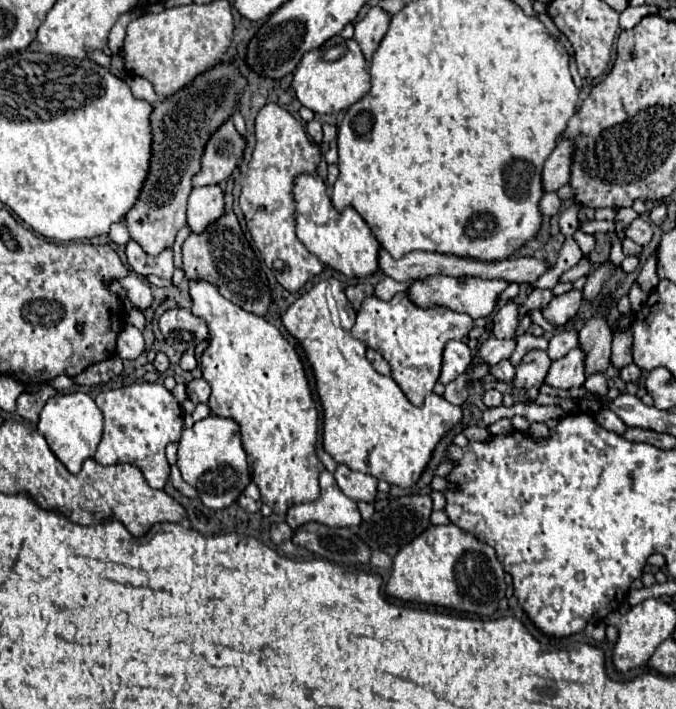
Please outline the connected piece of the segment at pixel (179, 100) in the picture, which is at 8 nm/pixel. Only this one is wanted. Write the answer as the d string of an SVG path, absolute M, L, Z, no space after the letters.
M217 62L203 74L199 74L193 84L187 84L179 92L161 98L151 112L151 162L149 172L143 182L141 194L135 202L135 206L125 214L125 226L135 242L141 244L141 248L147 254L159 254L163 248L173 246L177 232L187 224L187 198L193 190L193 176L199 174L203 150L209 142L209 138L219 130L219 126L225 122L225 118L231 118L235 108L239 106L239 100L247 88L247 78L239 72L239 66L235 62Z

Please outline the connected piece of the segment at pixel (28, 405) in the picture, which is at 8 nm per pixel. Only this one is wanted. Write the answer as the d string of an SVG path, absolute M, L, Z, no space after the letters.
M45 386L43 390L39 390L39 392L35 392L35 394L27 394L27 392L21 394L21 396L17 398L17 414L19 414L21 418L25 418L25 420L37 424L39 412L41 412L41 408L45 406L45 402L47 402L51 396L53 396L53 388L51 388L51 386Z

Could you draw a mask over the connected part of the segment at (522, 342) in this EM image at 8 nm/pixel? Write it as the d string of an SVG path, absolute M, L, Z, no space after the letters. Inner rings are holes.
M525 332L523 336L519 336L517 348L515 348L515 352L511 354L509 362L511 362L513 366L517 366L517 364L521 362L521 358L523 358L527 352L531 352L531 350L547 350L547 338L545 338L545 336L537 338L537 336Z

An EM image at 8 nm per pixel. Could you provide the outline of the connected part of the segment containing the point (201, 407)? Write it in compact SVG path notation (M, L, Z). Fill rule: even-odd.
M197 404L195 412L193 412L191 416L187 416L187 418L185 418L185 426L189 428L191 424L195 424L195 422L199 422L199 420L207 418L209 414L211 414L211 410L209 410L209 406L207 406L207 404Z

